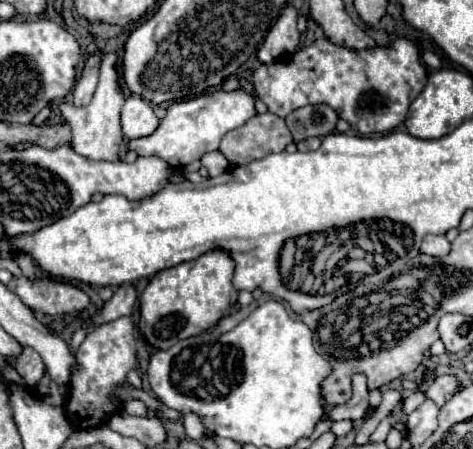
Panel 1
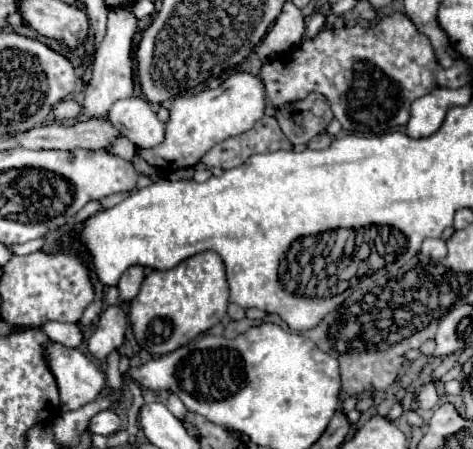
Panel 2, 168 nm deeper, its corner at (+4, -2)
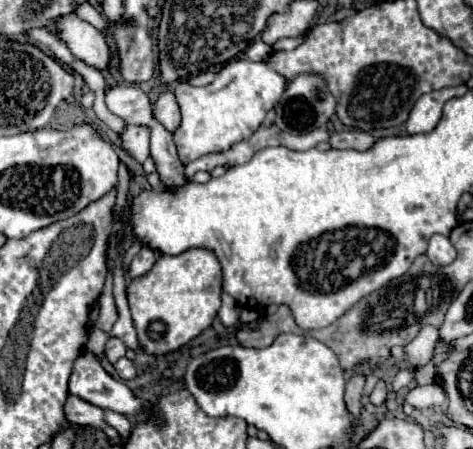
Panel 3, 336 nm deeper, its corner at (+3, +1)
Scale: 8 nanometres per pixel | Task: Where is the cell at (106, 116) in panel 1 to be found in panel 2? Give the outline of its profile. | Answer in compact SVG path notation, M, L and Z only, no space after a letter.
M133 3L109 9L109 21L107 21L107 33L97 49L95 63L93 63L93 77L89 81L89 87L85 91L83 99L83 111L89 117L107 117L109 107L125 97L133 95L135 81L133 81L133 35L137 33L137 17L133 13Z

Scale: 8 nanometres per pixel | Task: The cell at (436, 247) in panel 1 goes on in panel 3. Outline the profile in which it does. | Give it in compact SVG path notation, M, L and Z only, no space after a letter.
M434 234L428 242L428 250L426 250L426 256L434 262L434 264L440 264L440 266L446 266L448 262L452 262L456 258L456 250L454 246L450 244L450 240L442 234Z

